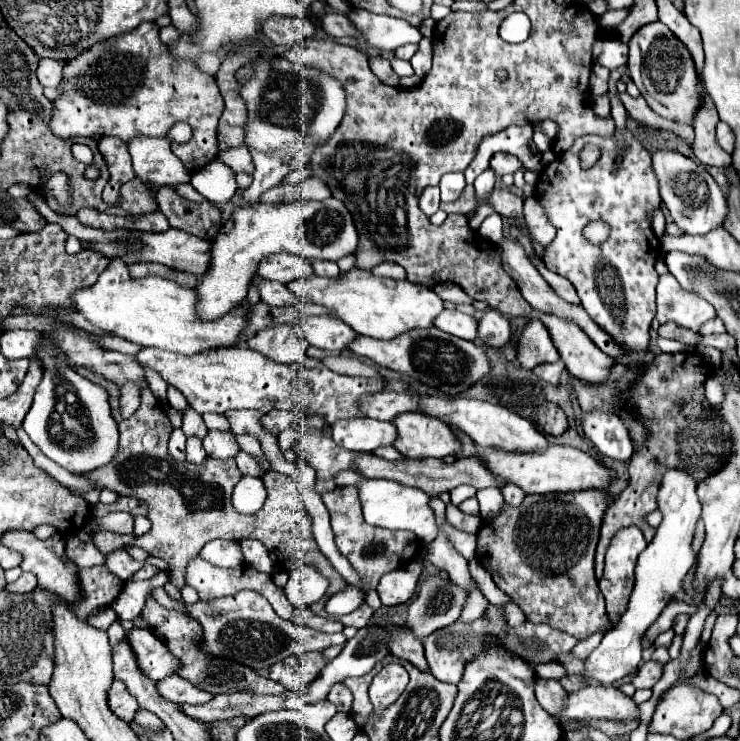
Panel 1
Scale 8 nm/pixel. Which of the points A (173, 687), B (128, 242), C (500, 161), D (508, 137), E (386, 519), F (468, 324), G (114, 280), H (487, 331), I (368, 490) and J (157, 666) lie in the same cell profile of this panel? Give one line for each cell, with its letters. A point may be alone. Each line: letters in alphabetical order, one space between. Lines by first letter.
A
B
C
D
E I
F
G
H
J

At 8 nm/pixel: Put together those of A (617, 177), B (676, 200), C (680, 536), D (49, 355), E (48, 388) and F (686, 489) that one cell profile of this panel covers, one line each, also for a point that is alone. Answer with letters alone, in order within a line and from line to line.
A
B
C F
D E

